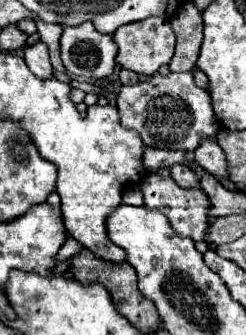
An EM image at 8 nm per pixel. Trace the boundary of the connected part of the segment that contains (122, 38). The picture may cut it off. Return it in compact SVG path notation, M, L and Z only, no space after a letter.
M147 18L141 22L131 22L125 24L123 28L119 28L115 34L115 44L119 46L119 54L117 54L117 62L121 68L127 68L131 72L137 74L147 74L153 76L155 72L159 72L161 66L169 64L175 52L175 32L169 24L169 20L155 20L155 18Z

